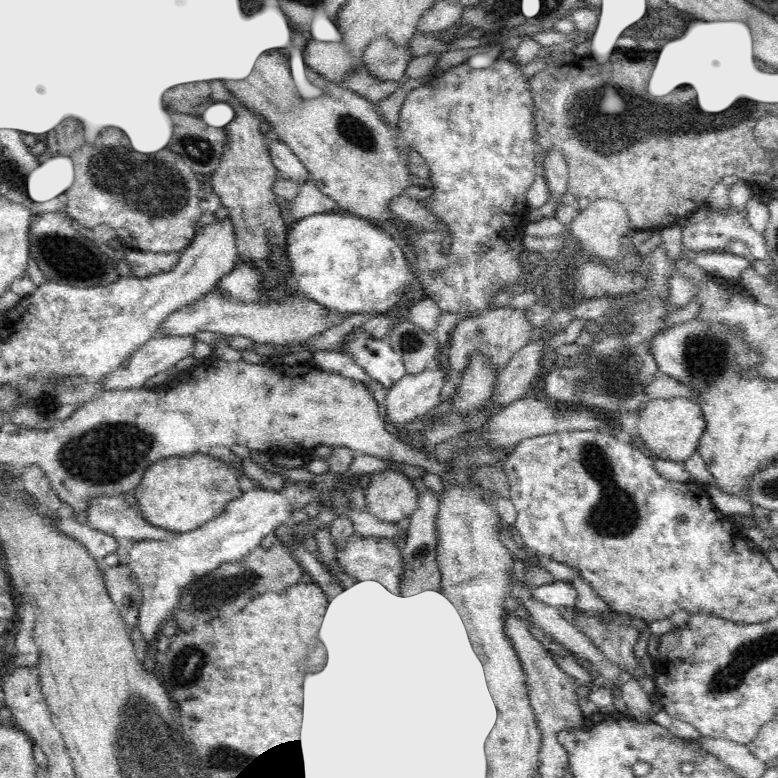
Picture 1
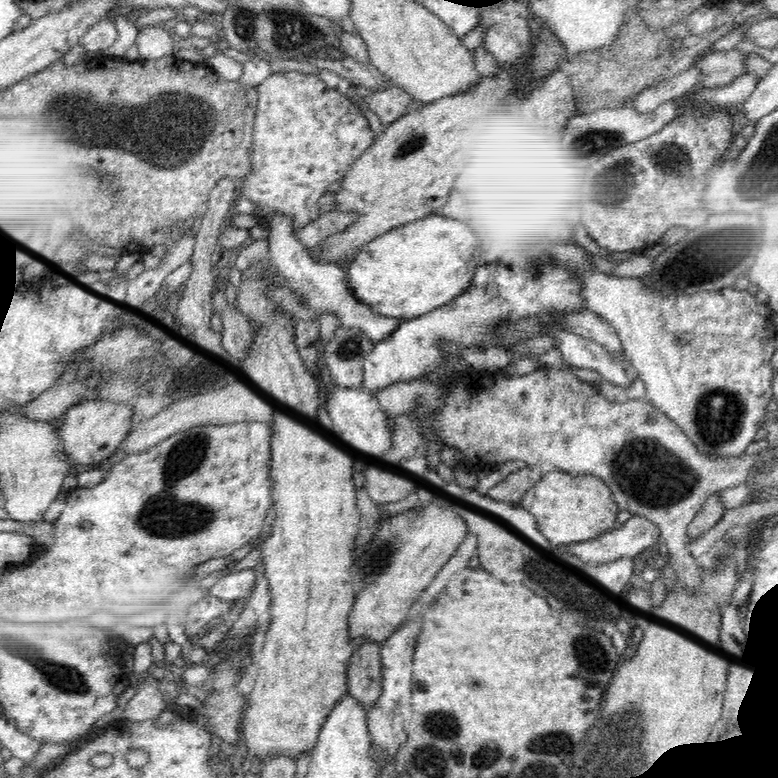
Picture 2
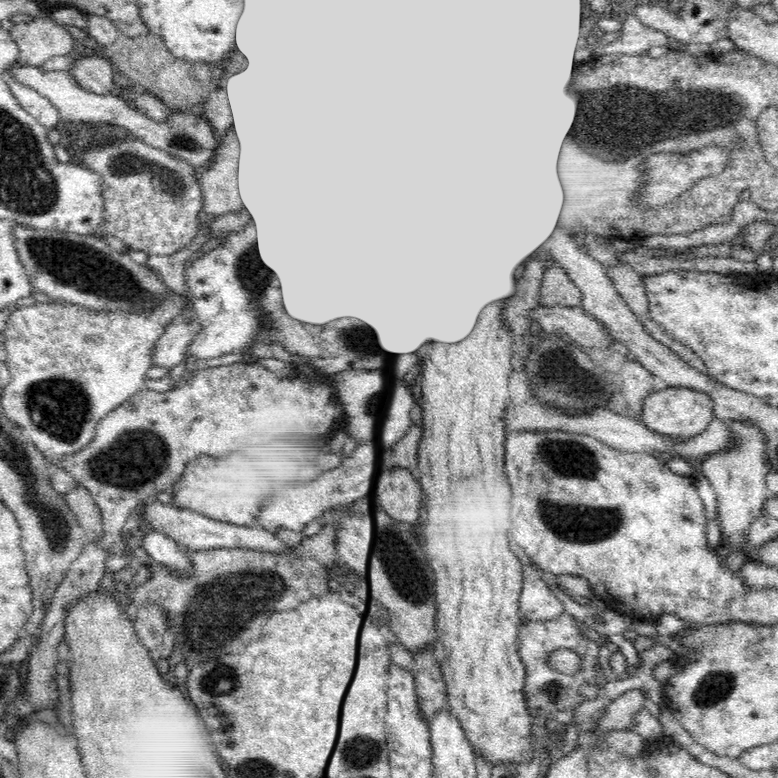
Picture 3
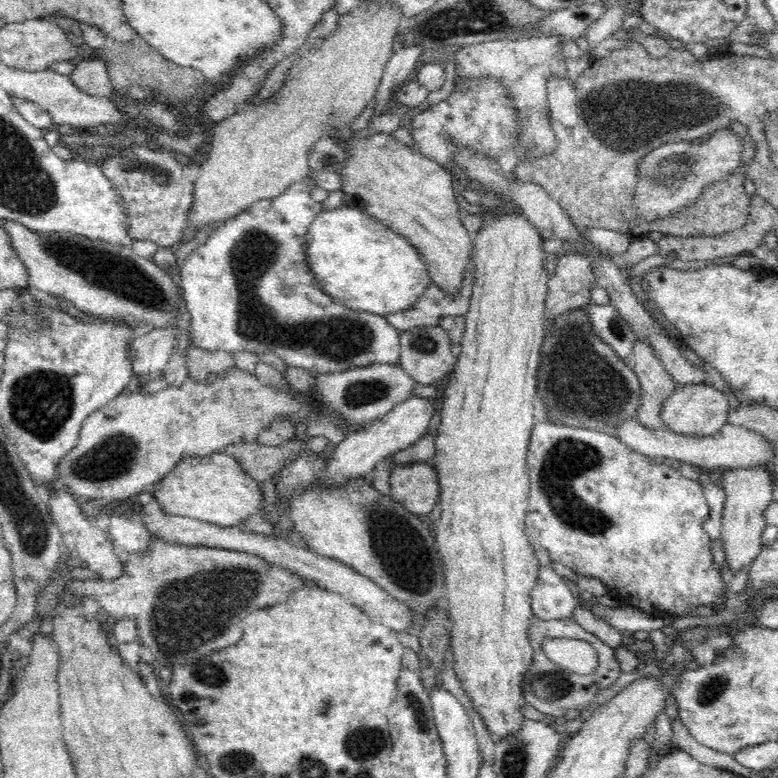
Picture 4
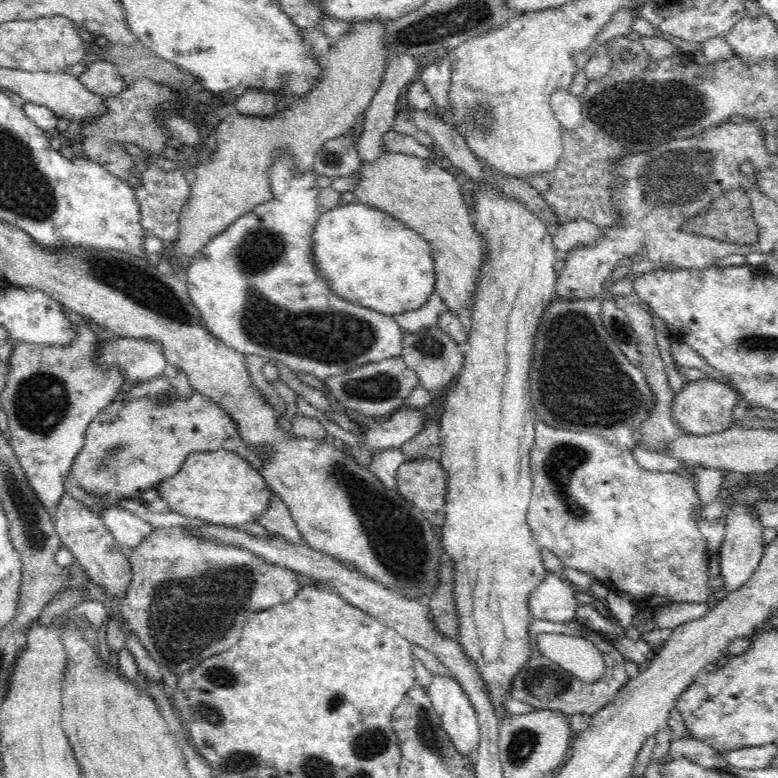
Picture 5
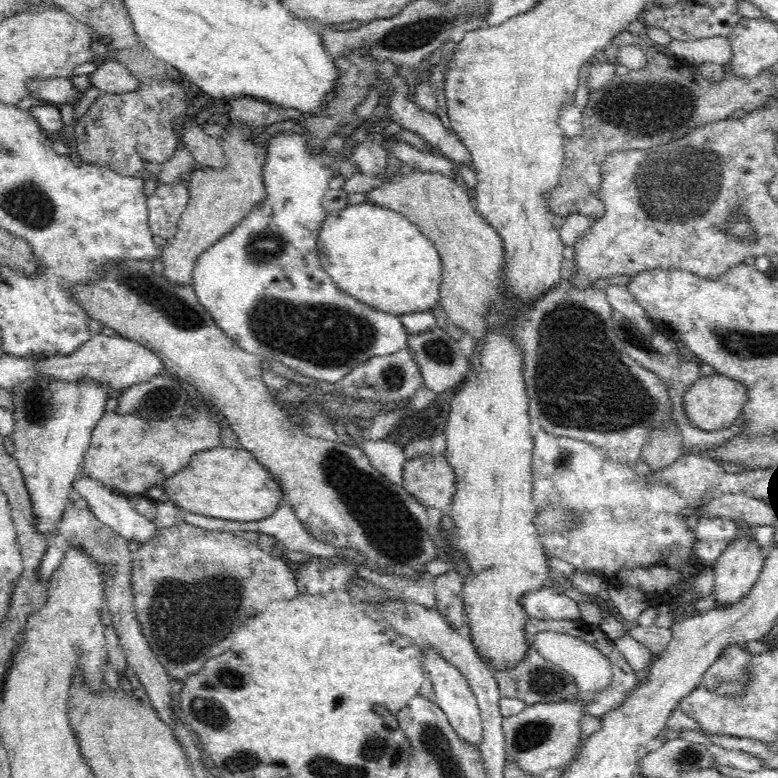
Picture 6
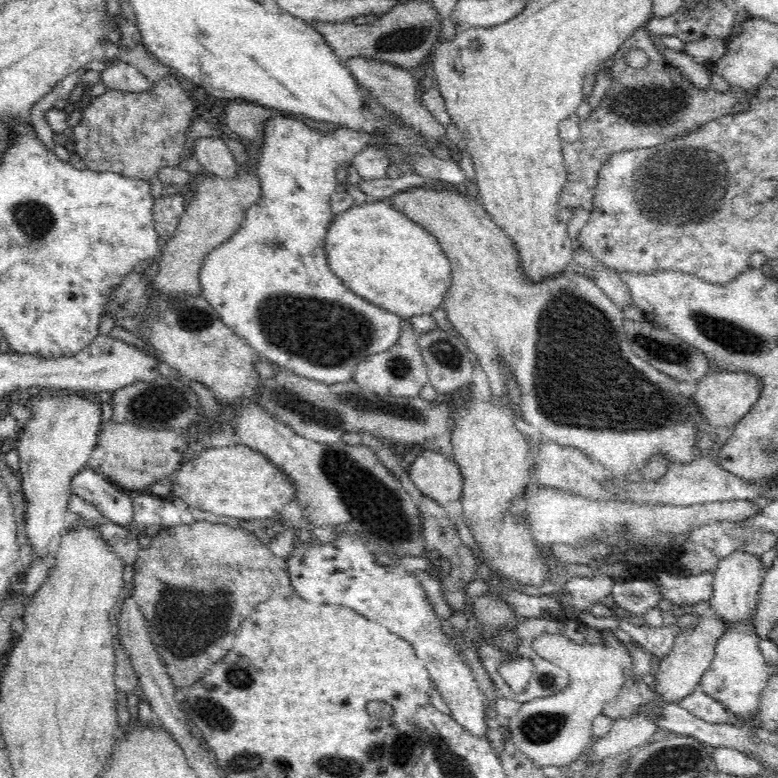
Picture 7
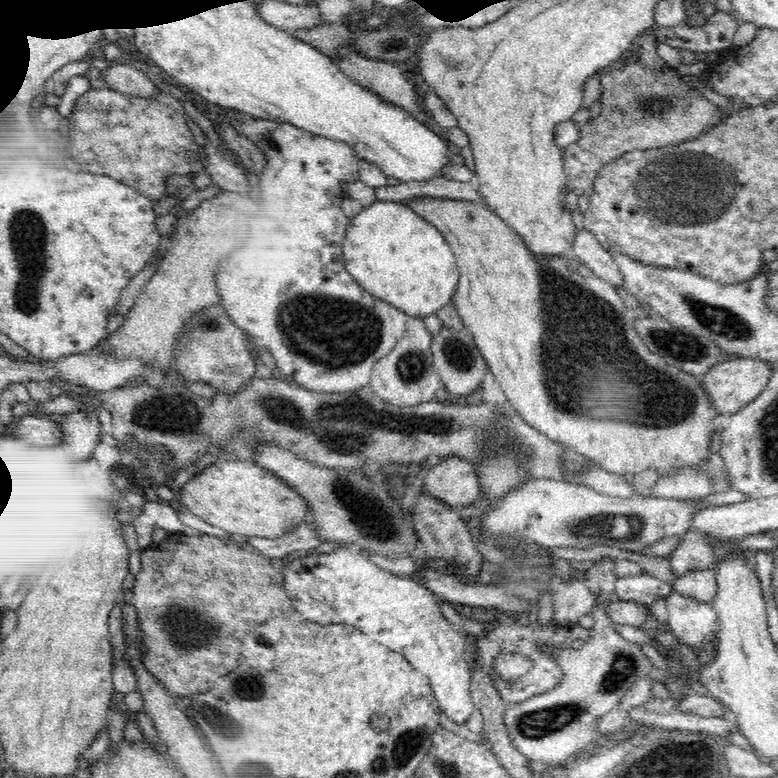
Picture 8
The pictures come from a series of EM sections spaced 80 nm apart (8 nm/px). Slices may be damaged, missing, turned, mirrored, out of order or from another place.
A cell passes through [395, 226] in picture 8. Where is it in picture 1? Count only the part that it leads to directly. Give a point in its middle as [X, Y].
[345, 263]

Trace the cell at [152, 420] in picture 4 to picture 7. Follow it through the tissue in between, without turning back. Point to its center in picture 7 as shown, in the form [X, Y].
[135, 458]

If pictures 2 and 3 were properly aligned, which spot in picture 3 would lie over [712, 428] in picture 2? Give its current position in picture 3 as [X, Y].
[65, 416]

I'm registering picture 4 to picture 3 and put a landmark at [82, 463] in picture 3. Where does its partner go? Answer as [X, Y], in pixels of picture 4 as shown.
[57, 462]

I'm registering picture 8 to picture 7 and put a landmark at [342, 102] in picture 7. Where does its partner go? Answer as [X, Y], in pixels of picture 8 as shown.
[339, 111]

